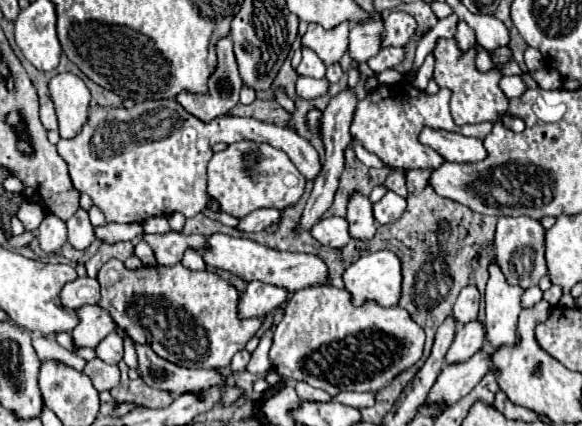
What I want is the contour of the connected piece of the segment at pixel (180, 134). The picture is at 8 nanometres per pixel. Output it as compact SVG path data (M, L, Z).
M175 99L143 101L143 103L137 103L133 109L95 107L89 111L89 119L83 125L81 133L75 135L73 139L59 139L57 151L69 167L69 177L73 181L73 187L79 191L85 191L93 199L93 205L97 205L105 213L107 221L111 221L111 223L143 223L149 217L169 215L173 211L179 211L185 217L195 217L199 211L203 211L207 205L205 169L207 169L209 159L213 157L211 147L219 141L235 143L235 141L243 141L243 139L263 141L263 143L269 143L277 149L283 149L289 155L289 159L295 163L295 167L307 179L315 179L321 169L317 151L311 147L311 143L307 139L299 137L295 131L289 131L279 125L263 123L257 119L231 117L231 115L225 115L225 117L205 123L205 121L193 117L191 113L185 113L185 109L181 109L181 105L177 105Z

